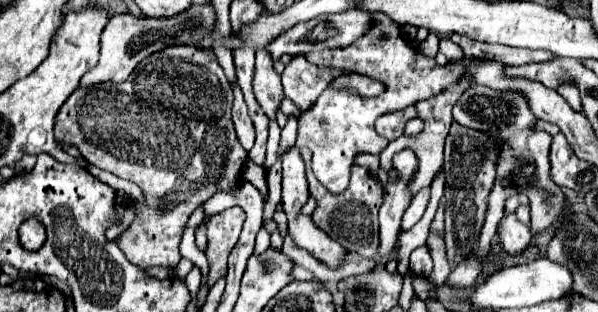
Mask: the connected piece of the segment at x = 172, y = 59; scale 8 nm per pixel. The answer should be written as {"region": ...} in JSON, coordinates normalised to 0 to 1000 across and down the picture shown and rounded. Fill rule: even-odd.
{"region":[[[284,147],[271,167],[261,167],[254,179],[247,179],[244,192],[237,192],[231,205],[231,218],[217,237],[217,250],[204,269],[194,263],[174,263],[174,269],[161,269],[161,276],[147,276],[147,282],[130,282],[124,288],[124,301],[107,327],[107,340],[100,346],[97,372],[94,372],[94,397],[90,397],[90,442],[97,462],[114,462],[114,468],[127,468],[134,474],[134,494],[157,532],[194,558],[197,571],[217,577],[224,590],[231,590],[241,615],[241,647],[227,644],[229,670],[227,705],[217,718],[217,731],[211,737],[211,750],[204,750],[194,776],[201,788],[201,801],[211,814],[211,827],[234,853],[234,859],[254,859],[254,853],[271,853],[271,859],[291,859],[298,846],[298,782],[301,782],[301,737],[304,737],[304,712],[314,705],[314,692],[321,686],[321,673],[331,667],[334,641],[348,641],[351,628],[358,628],[361,615],[388,615],[391,603],[401,596],[401,551],[408,519],[415,513],[415,487],[408,487],[408,474],[401,468],[401,449],[395,436],[391,397],[388,397],[388,372],[385,372],[385,346],[388,346],[388,282],[385,263],[371,224],[371,212],[365,205],[365,186],[358,167],[341,167],[338,154],[324,154],[324,147]]]}

